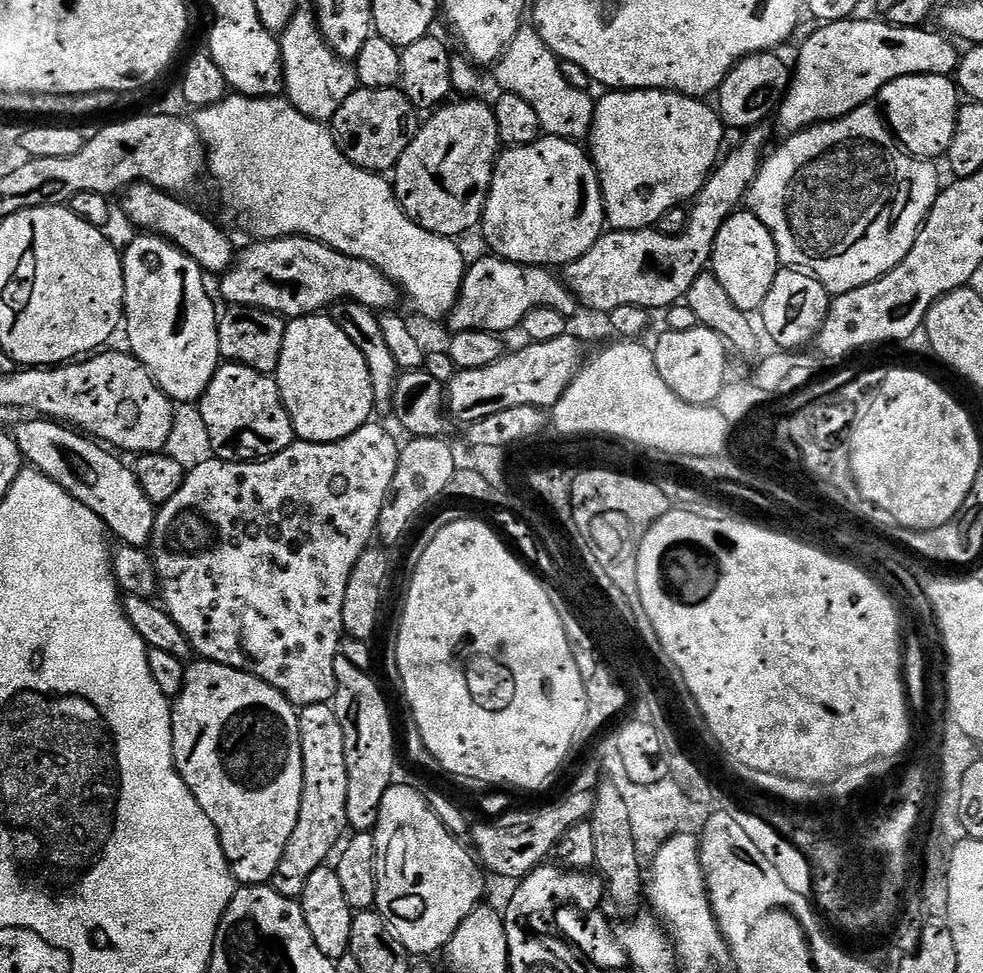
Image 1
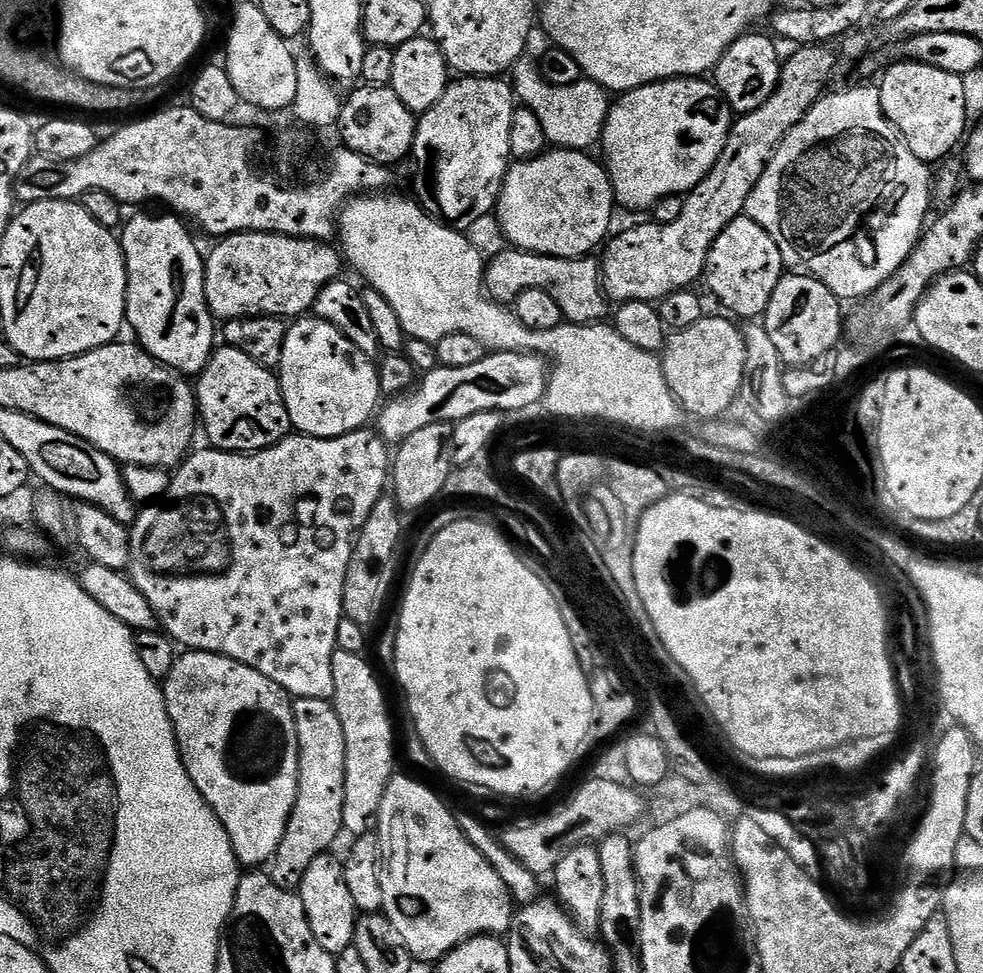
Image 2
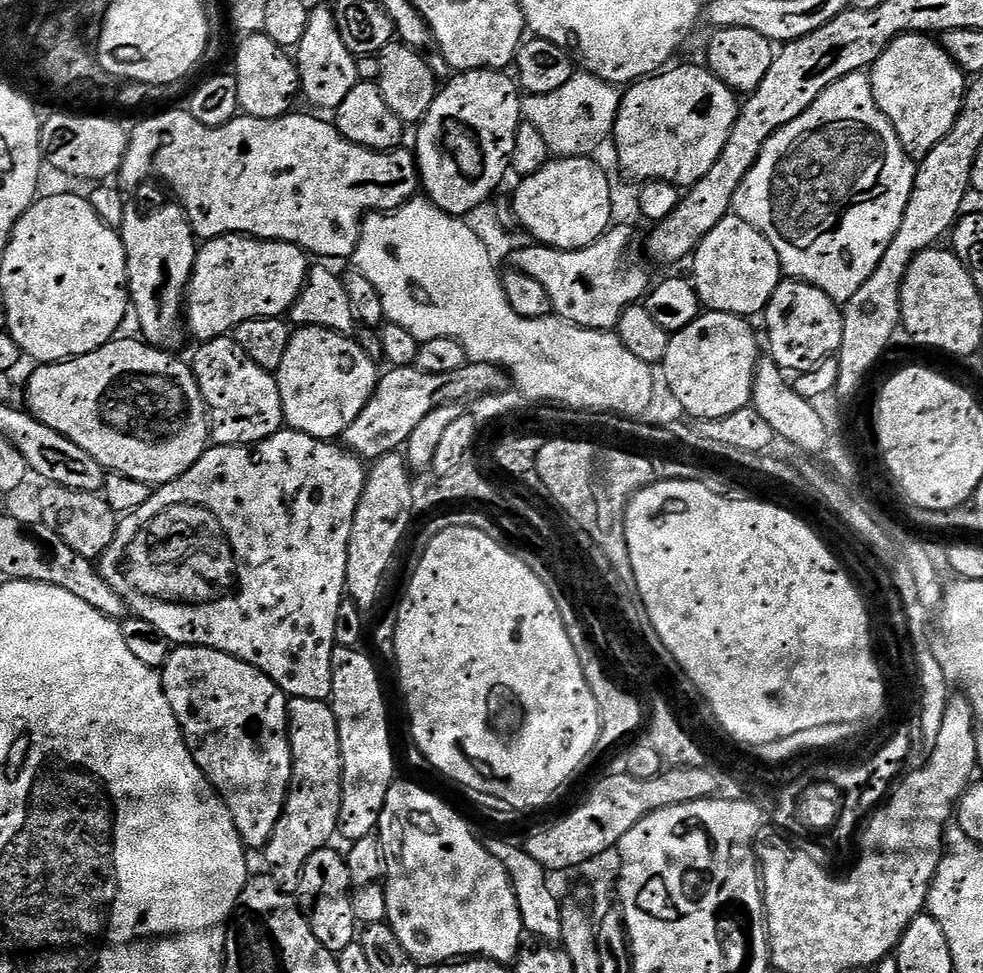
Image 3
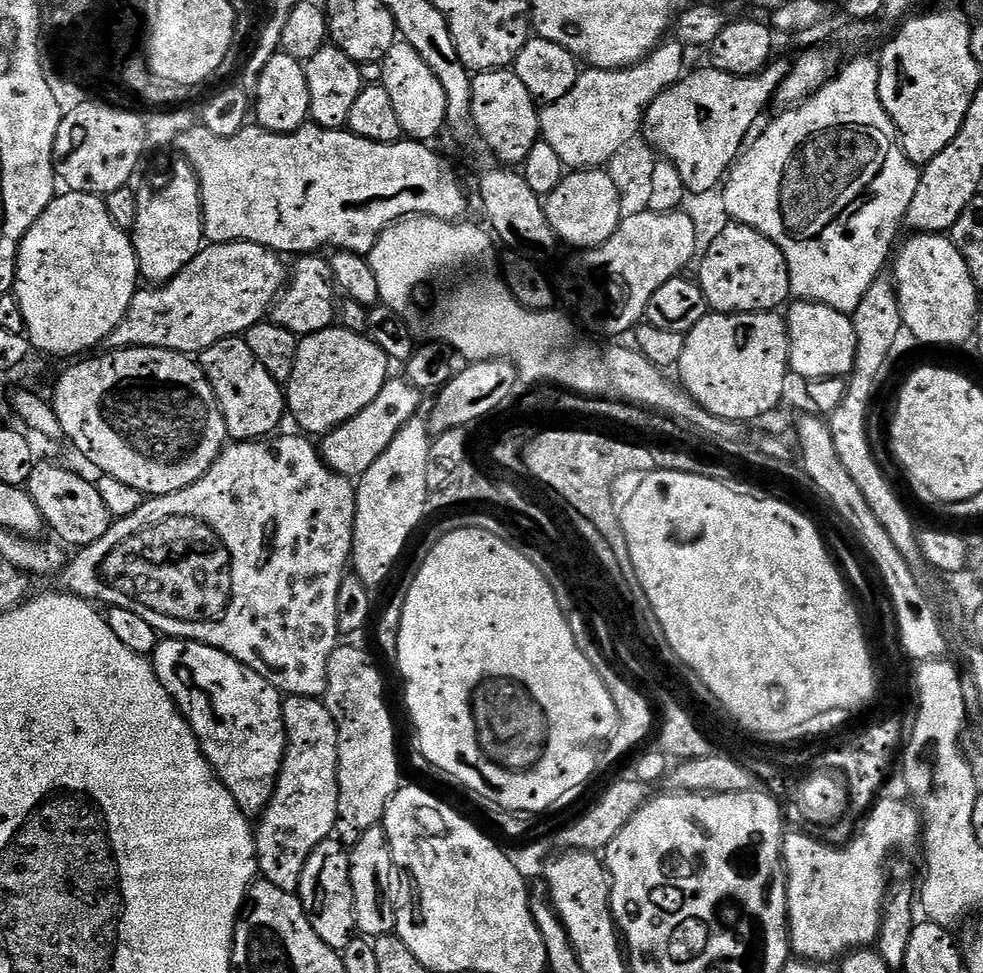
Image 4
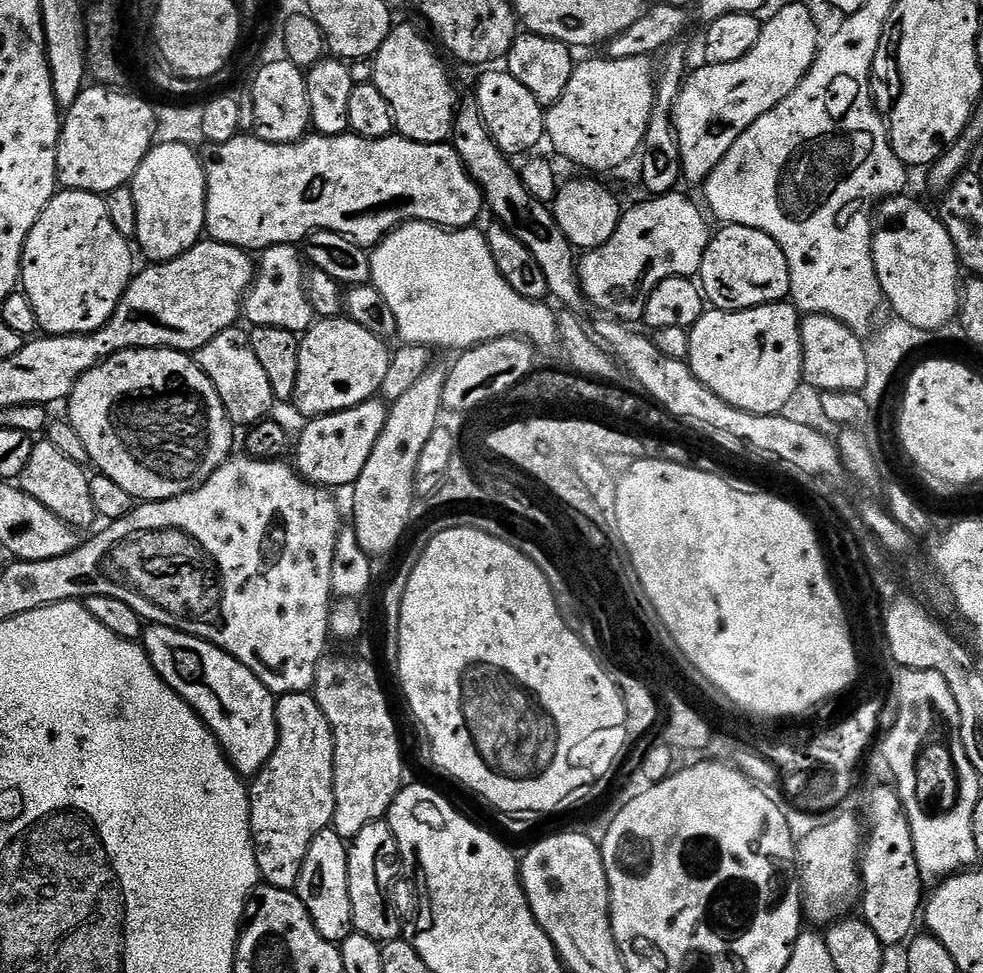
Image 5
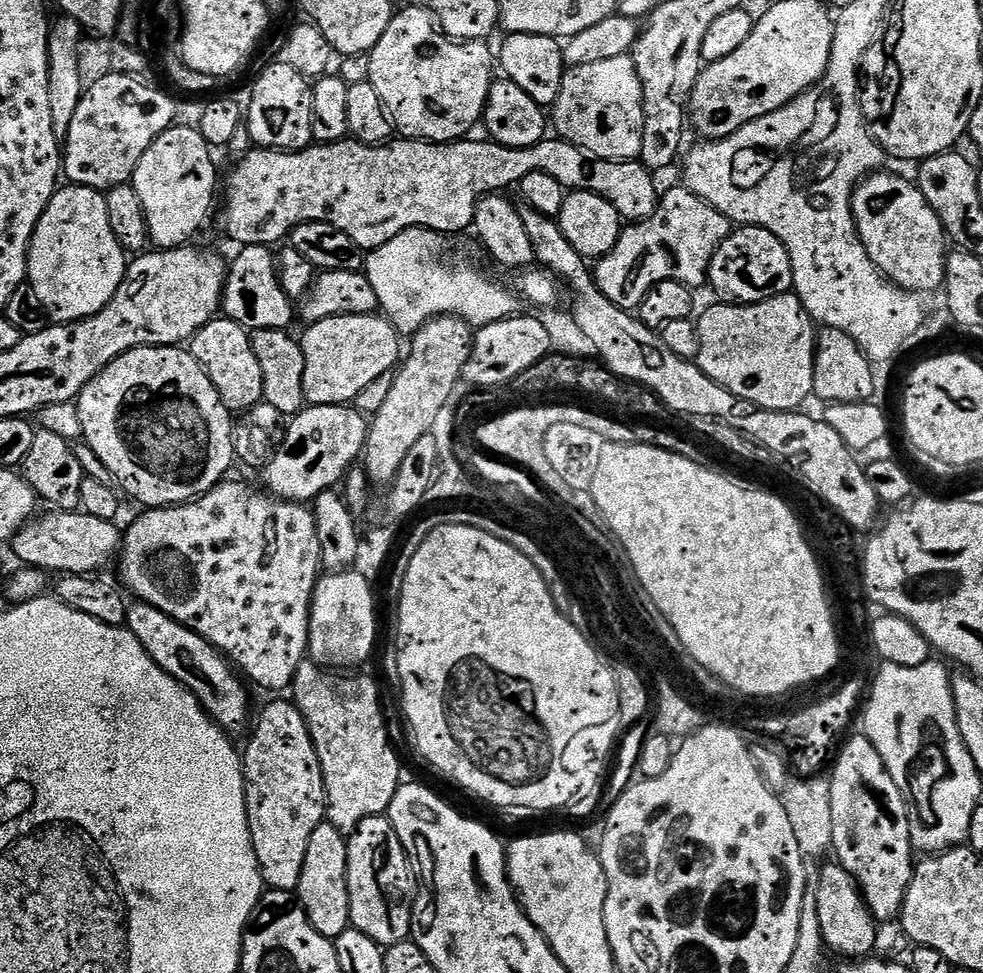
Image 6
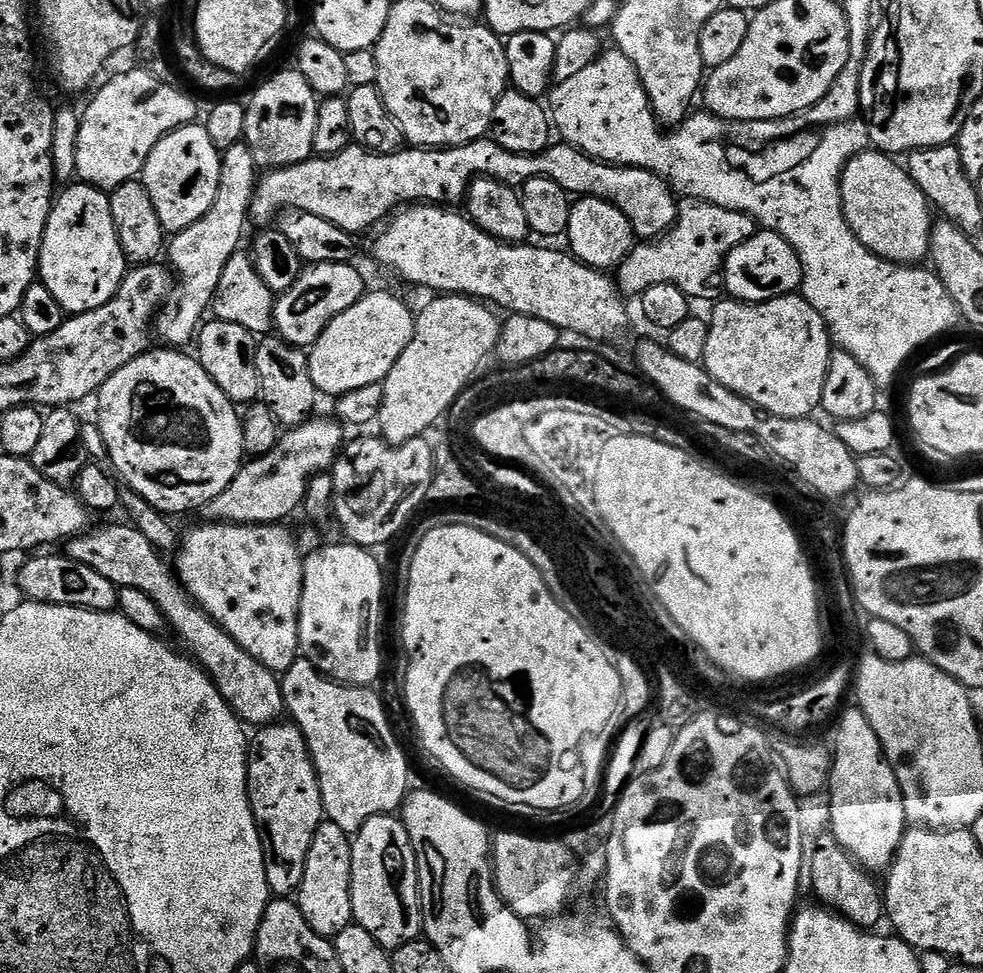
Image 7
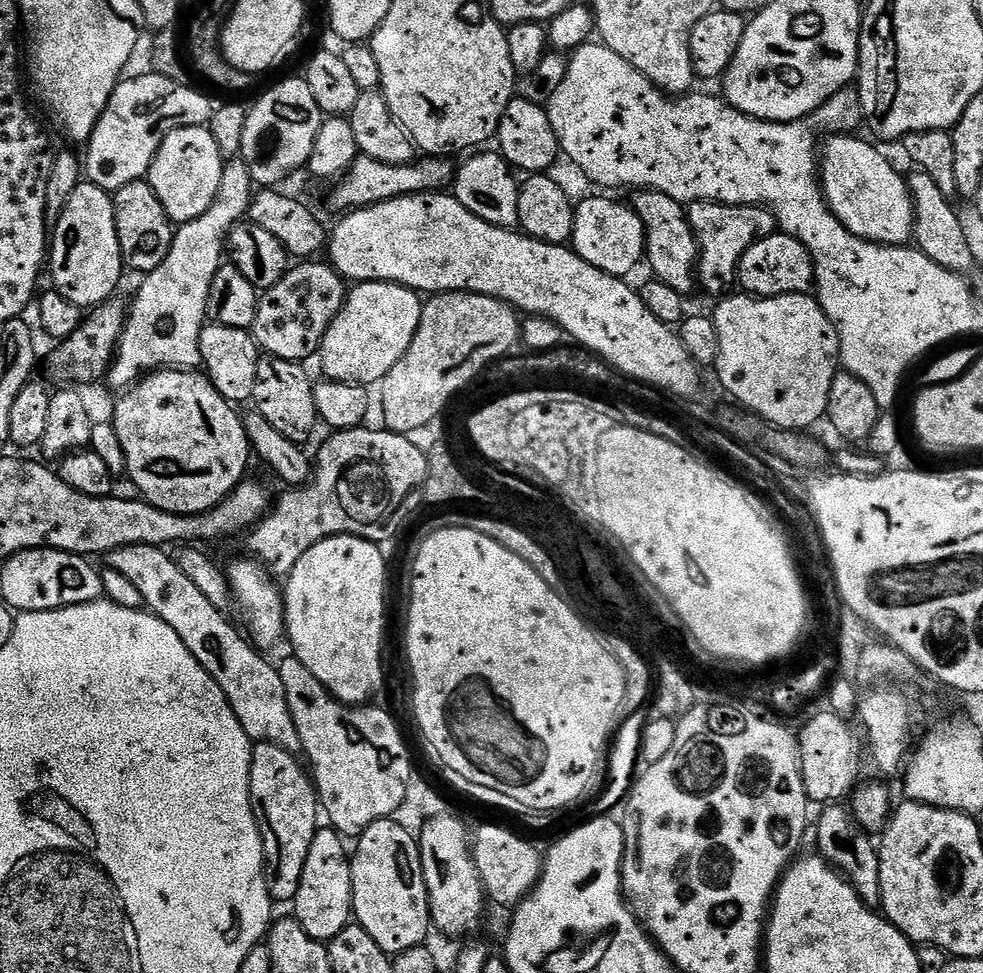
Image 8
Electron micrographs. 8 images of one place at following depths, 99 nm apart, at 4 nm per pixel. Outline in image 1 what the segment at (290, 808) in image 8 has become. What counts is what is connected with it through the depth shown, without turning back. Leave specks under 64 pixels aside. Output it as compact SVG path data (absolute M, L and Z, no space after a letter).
M331 703L305 704L299 709L298 715L302 746L302 806L298 810L298 826L294 826L294 834L290 834L290 842L286 842L286 854L282 854L282 862L278 862L278 870L270 881L271 887L278 894L291 900L296 900L303 894L306 890L306 878L310 878L314 870L329 863L348 828L348 771L342 722L338 722L338 714Z

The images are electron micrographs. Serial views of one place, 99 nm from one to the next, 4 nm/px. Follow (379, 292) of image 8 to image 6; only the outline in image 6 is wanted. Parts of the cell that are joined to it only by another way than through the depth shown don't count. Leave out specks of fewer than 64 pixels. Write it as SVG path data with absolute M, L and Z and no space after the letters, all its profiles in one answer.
M380 314L331 316L317 324L309 324L303 330L306 374L302 378L302 386L305 401L309 405L351 405L356 396L362 394L370 382L374 382L374 378L389 375L402 356L400 333Z

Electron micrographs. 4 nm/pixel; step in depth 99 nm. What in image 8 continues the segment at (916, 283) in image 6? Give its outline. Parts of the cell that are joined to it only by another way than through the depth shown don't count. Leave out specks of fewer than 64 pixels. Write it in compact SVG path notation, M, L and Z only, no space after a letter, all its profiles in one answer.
M832 134L822 144L822 159L818 164L818 175L822 181L824 197L827 198L832 213L840 219L842 226L858 238L869 240L871 244L894 244L904 246L913 239L916 211L912 208L912 194L908 191L908 181L875 148L875 143L867 144L864 140L855 140L852 134Z

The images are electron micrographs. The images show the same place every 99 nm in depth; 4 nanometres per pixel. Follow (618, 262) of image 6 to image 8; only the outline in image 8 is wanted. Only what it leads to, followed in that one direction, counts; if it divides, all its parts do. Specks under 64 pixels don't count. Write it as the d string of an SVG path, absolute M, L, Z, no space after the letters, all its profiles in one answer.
M695 200L687 205L688 221L696 235L700 247L698 282L710 295L720 298L726 289L716 284L716 280L737 279L742 262L742 254L750 250L755 240L777 235L776 215L763 206L755 204L717 204L707 200Z

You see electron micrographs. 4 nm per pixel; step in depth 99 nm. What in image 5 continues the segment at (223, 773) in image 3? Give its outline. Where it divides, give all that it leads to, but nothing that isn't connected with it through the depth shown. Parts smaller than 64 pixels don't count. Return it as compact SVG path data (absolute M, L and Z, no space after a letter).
M148 624L142 633L142 652L148 663L154 666L157 677L163 680L173 693L192 707L200 716L200 721L212 731L228 758L228 763L245 778L255 777L276 745L276 702L277 697L242 662L235 660L228 652L206 642L197 636L174 630L170 626Z

